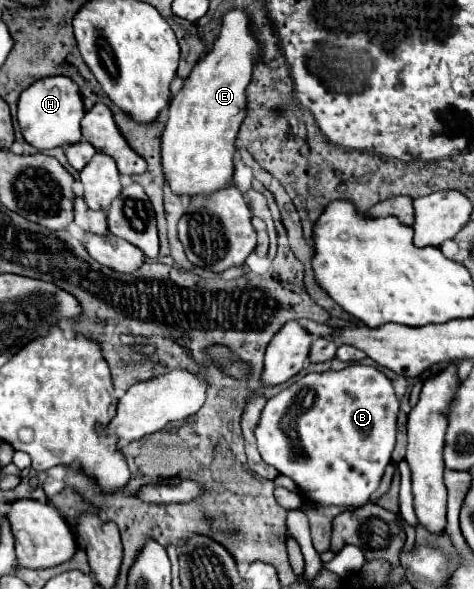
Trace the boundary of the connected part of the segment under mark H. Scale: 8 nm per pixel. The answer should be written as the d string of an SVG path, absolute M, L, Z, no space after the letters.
M57 75L57 77L39 79L21 93L17 121L19 121L25 141L31 143L33 147L45 151L45 149L77 143L81 139L79 123L81 123L83 115L85 115L85 107L83 107L83 99L79 95L77 83L71 81L69 77Z

